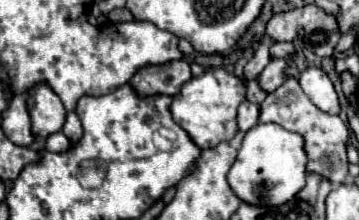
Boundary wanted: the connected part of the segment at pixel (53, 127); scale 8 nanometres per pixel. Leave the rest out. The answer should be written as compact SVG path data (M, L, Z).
M35 84L33 88L29 88L27 108L31 114L31 128L35 136L47 138L63 128L67 114L65 106L47 84Z

